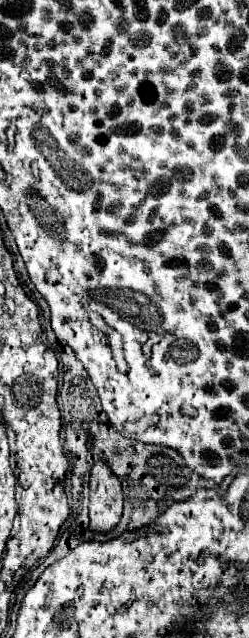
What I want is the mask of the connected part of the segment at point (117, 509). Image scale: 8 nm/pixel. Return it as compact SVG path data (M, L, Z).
M97 460L91 468L91 492L89 492L89 528L107 532L111 530L123 510L121 482L111 474L111 466L105 460Z

